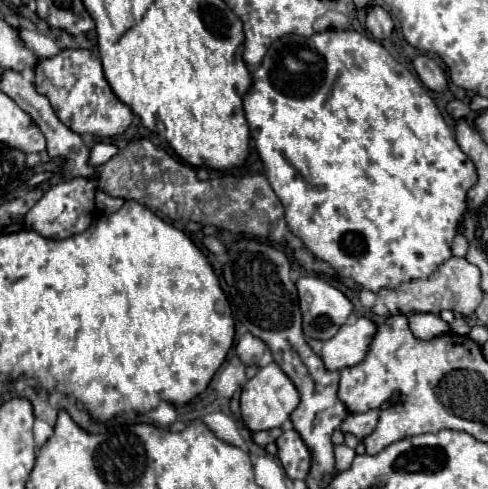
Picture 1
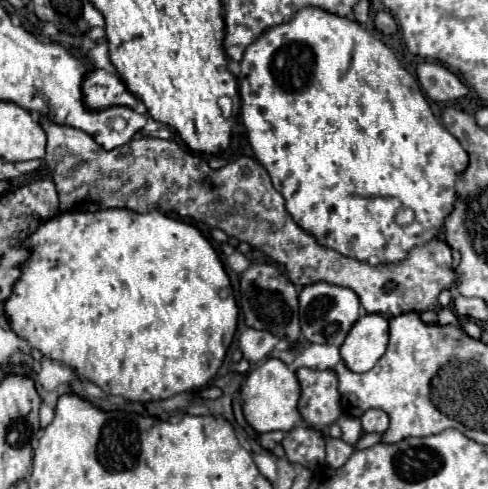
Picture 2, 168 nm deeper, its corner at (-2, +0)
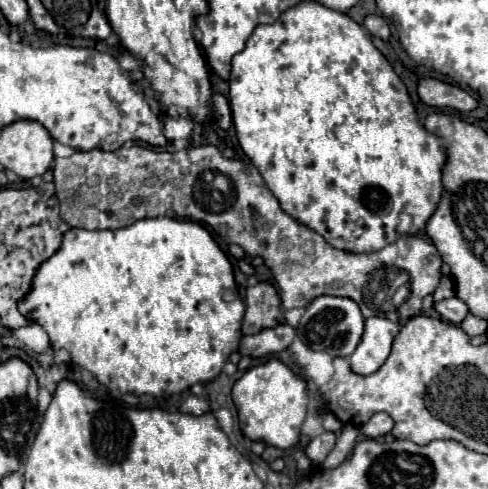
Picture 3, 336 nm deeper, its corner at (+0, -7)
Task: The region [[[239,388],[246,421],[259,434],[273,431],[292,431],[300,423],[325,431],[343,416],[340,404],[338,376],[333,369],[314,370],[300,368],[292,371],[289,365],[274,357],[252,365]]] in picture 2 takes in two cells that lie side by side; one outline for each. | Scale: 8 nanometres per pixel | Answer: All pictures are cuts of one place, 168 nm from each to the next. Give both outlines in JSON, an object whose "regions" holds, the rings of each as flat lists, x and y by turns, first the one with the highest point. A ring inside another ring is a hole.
{"regions":[[[274,357,265,358,263,362,252,365,249,370,239,388,238,395,243,403,243,415,251,427,259,434,273,431,285,434,300,425,302,416,298,411,298,402,301,387,296,372,292,371,289,365]],[[300,368,295,372,301,387,298,411,302,423,325,431,343,416,336,372,333,369,308,368]]]}

